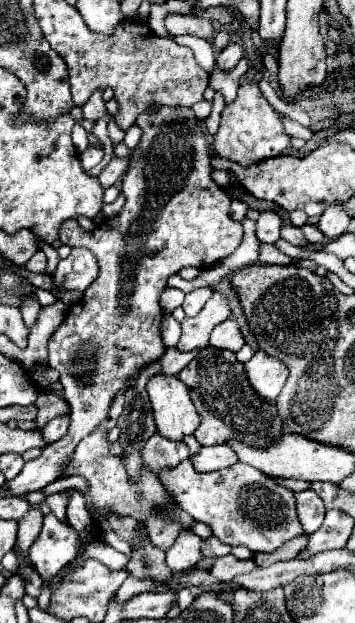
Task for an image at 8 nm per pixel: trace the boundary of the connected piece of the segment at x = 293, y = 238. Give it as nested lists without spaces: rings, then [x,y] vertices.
[[[284,223],[284,231],[282,231],[282,239],[286,239],[288,243],[292,245],[298,245],[298,247],[314,247],[312,243],[308,243],[302,235],[302,229],[300,227],[292,227],[288,223]]]

